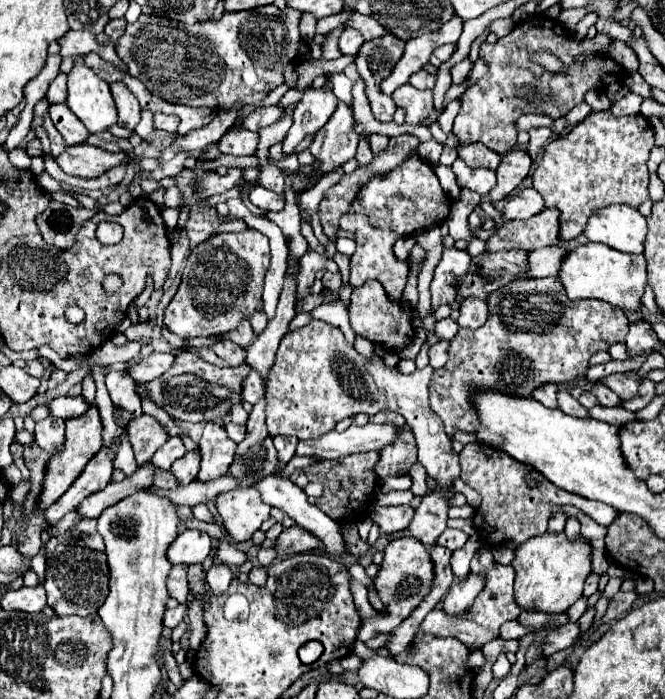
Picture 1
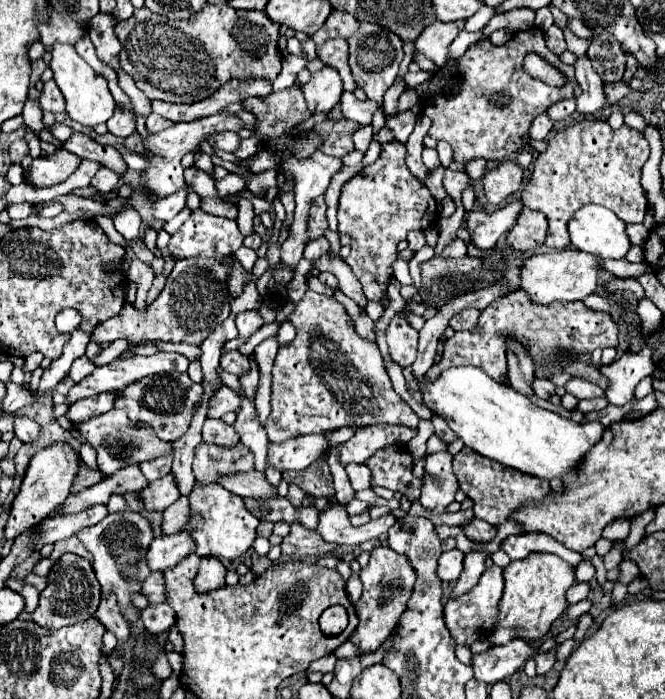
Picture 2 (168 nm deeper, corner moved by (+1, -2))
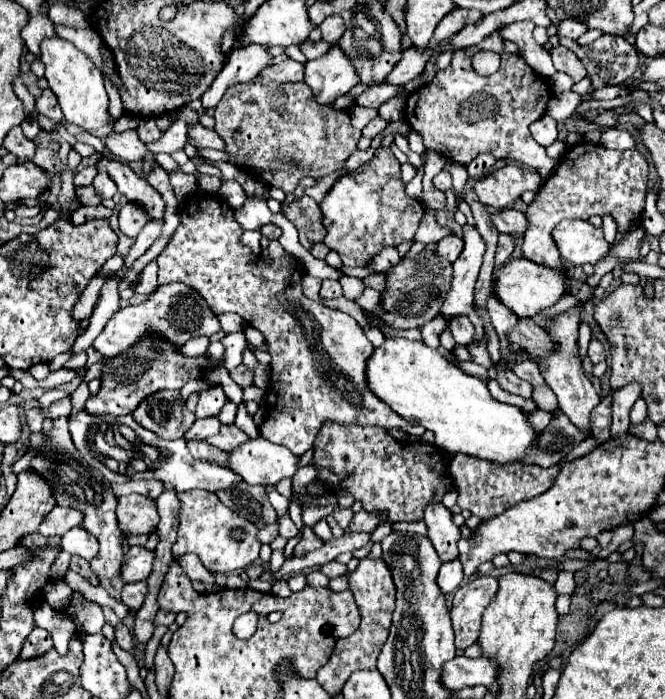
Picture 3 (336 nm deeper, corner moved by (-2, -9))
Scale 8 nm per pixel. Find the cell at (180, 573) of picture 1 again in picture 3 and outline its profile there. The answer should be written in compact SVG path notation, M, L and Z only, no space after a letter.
M140 581L140 583L128 583L128 585L122 587L120 601L126 603L132 611L138 611L140 603L144 601L144 595L146 595L146 583L144 581Z

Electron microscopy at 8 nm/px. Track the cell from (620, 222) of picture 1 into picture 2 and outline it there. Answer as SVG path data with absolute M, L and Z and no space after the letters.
M587 204L577 210L569 220L571 244L583 252L597 254L601 258L625 258L631 240L625 232L627 224L617 214L599 204Z

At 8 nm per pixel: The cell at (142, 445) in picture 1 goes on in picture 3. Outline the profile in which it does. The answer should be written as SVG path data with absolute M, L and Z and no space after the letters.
M54 507L38 527L38 533L44 537L62 537L66 531L70 531L74 525L80 525L84 515L80 511L70 507Z

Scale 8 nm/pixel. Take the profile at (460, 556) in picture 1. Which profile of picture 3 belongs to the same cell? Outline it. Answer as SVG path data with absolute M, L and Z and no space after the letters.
M456 559L452 563L444 563L438 571L438 577L436 577L436 583L438 587L442 589L442 593L452 593L454 589L460 587L464 575L462 575L462 563Z

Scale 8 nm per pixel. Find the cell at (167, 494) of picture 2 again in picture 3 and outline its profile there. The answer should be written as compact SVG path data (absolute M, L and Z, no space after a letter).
M126 495L118 499L116 507L118 527L126 535L152 533L158 523L156 503L152 499L142 499L142 495Z

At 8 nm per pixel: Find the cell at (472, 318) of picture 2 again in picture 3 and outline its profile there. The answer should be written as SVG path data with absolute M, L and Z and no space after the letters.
M468 317L450 319L448 329L450 329L452 337L456 339L456 343L460 343L460 345L468 345L472 341L472 337L474 337L474 325L470 323Z

